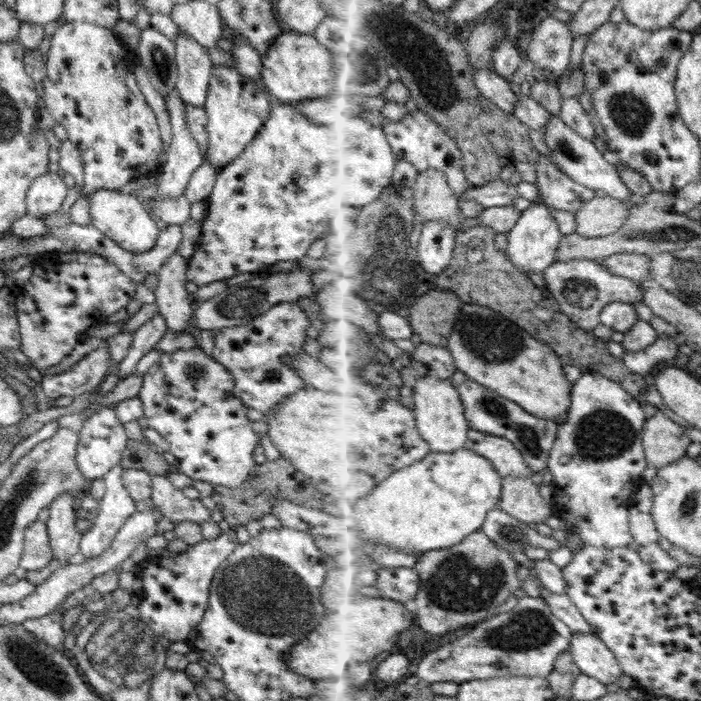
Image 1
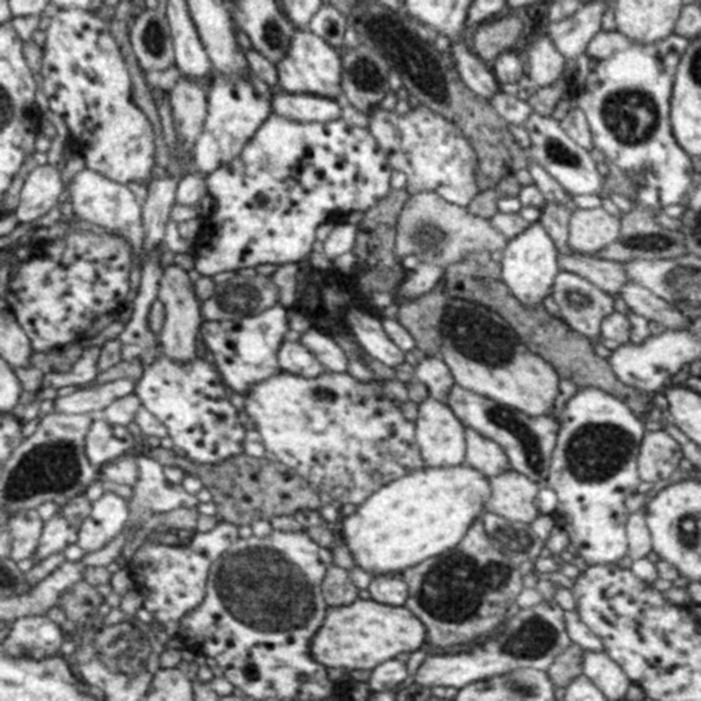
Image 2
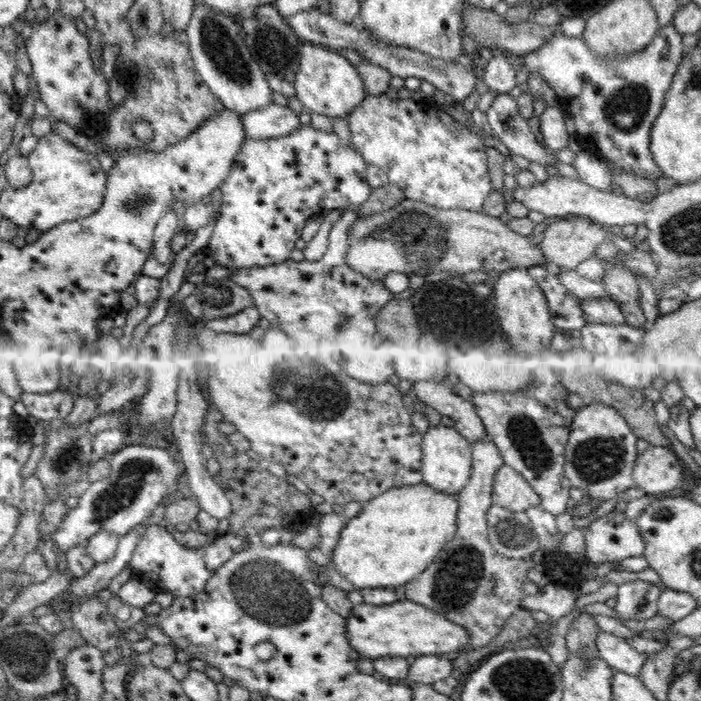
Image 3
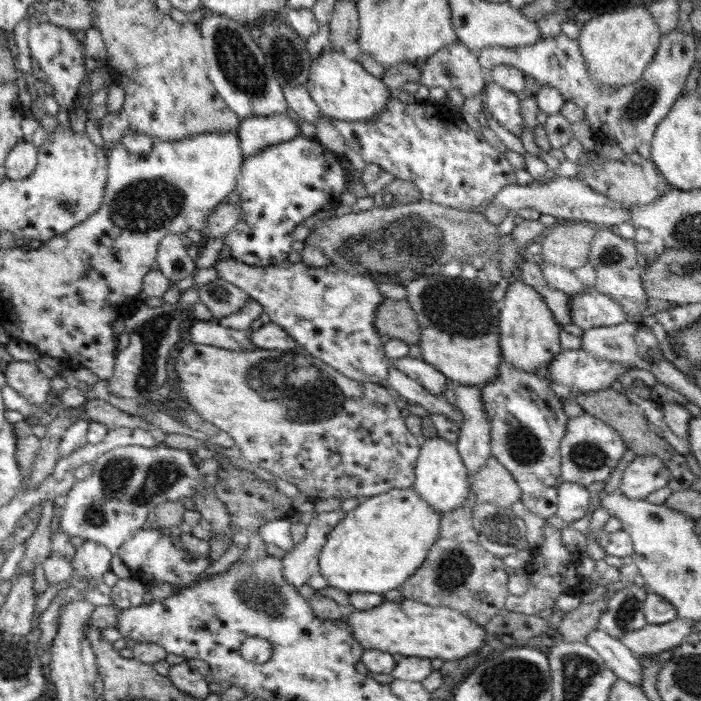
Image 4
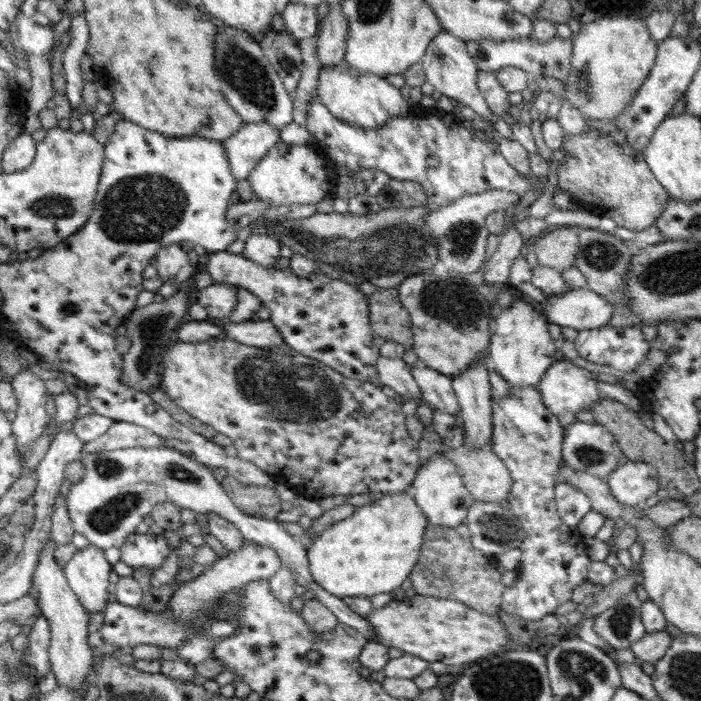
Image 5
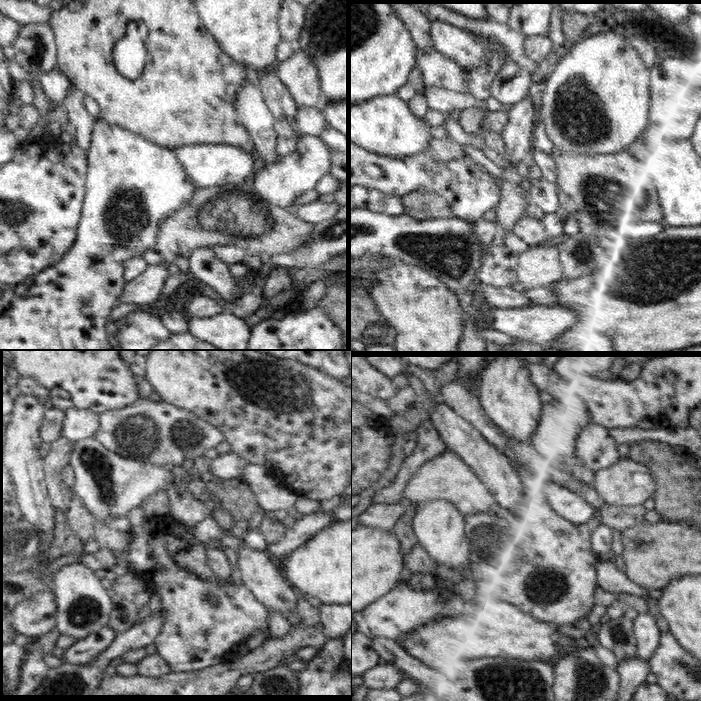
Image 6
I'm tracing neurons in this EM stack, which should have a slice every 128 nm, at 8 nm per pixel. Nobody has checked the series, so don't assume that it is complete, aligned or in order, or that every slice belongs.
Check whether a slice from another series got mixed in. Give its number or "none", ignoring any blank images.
none

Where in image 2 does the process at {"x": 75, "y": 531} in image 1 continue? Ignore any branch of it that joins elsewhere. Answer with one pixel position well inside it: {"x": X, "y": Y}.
{"x": 57, "y": 533}

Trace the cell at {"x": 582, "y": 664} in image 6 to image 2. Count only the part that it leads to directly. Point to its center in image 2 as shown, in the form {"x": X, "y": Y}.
{"x": 582, "y": 696}

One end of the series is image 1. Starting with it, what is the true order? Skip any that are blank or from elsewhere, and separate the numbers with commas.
1, 2, 3, 4, 5, 6

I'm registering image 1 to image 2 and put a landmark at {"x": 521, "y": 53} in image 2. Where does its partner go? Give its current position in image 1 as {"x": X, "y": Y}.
{"x": 521, "y": 46}

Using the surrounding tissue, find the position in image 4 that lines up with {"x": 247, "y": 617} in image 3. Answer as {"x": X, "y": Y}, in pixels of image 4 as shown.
{"x": 239, "y": 617}

